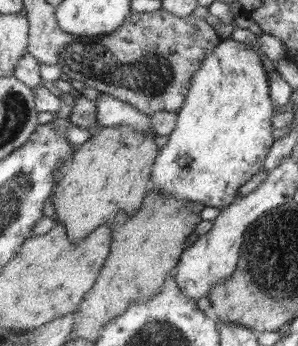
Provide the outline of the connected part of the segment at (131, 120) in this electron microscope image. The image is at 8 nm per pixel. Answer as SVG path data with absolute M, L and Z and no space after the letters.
M99 93L99 98L95 101L97 106L97 128L114 126L131 126L135 131L153 131L150 115L139 112L133 105L119 100L110 94Z

